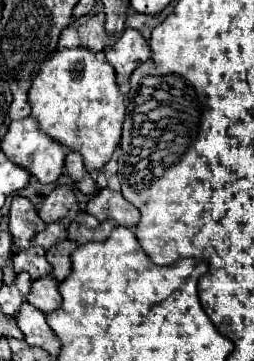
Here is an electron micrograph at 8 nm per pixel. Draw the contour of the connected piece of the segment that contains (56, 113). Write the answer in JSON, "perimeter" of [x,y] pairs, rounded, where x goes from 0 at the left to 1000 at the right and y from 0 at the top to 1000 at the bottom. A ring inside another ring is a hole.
{"perimeter":[[[327,130],[232,136],[201,163],[185,163],[161,180],[146,213],[130,219],[106,274],[122,291],[122,324],[146,335],[154,357],[185,380],[217,385],[232,402],[256,402],[319,424],[343,474],[406,468],[406,457],[437,440],[445,418],[476,391],[476,346],[492,330],[492,269],[469,258],[453,197],[421,169],[390,169],[366,141]]]}

